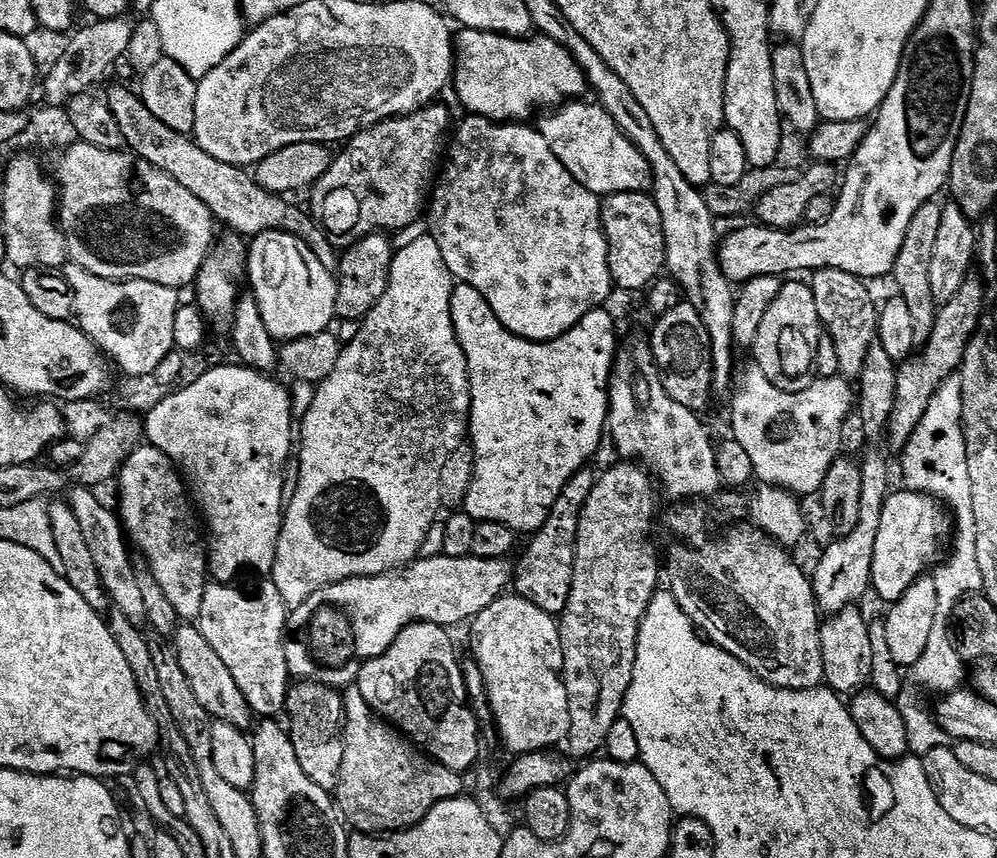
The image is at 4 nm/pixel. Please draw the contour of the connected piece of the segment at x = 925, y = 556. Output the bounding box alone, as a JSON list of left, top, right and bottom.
[871,491,954,602]

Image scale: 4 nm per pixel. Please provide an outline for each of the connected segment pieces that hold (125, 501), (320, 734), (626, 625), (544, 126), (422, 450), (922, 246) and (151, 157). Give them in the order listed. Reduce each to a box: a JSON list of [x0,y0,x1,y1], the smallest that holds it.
[[118,444,210,622],[286,682,346,792],[558,462,659,760],[538,102,652,198],[270,234,472,609],[892,202,942,348],[104,85,340,275]]

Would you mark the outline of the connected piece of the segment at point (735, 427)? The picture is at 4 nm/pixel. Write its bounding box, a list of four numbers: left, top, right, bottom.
[731,362,854,497]

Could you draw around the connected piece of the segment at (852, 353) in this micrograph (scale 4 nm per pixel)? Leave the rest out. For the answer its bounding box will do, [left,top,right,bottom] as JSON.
[810,269,878,379]

